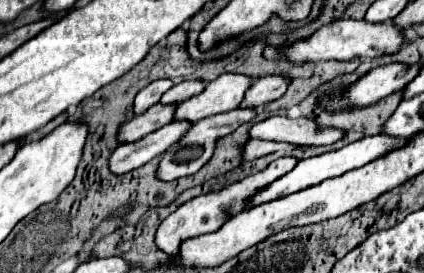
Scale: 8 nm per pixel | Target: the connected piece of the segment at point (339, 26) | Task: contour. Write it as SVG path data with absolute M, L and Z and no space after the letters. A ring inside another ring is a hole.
M337 20L327 26L323 26L319 32L315 32L309 40L301 40L293 44L291 48L277 50L267 46L265 56L271 60L277 60L279 56L287 56L291 62L319 62L319 60L353 60L353 58L377 58L383 54L395 54L405 46L407 30L397 28L393 22L385 24L369 24L365 20Z

